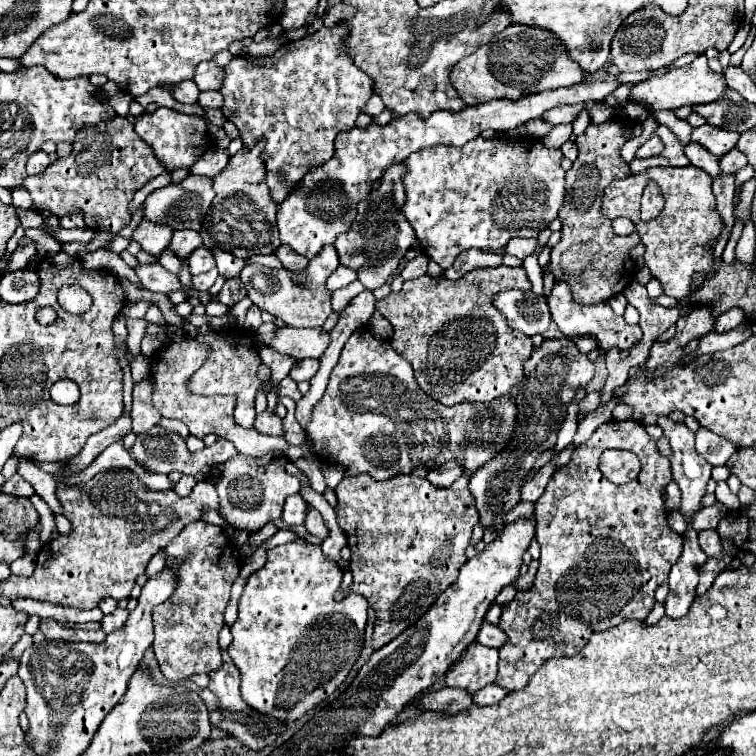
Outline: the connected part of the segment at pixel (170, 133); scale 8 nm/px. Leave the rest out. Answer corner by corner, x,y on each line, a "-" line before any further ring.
158,108
154,114
144,112
140,118
134,120
134,130
144,142
148,142
158,156
158,160
166,166
166,170
176,168
192,168
194,162
206,154
210,148
214,148
212,138
208,134
208,122
200,116
182,114
170,108

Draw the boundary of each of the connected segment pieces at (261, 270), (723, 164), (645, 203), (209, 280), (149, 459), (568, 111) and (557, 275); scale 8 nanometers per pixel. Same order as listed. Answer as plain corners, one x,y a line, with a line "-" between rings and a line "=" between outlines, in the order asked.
326,246
316,258
310,260
304,272
290,272
286,268
272,270
268,266
250,264
240,272
240,280
244,282
248,298
260,310
274,314
276,318
294,328
318,328
326,322
326,318
332,312
330,294
324,290
324,284
339,265
339,257
334,246
=
730,150
726,156
720,158
720,174
722,176
736,174
744,166
746,166
746,158
738,150
=
650,182
642,196
642,220
656,218
662,212
662,208
664,208
664,198
662,198
658,186
654,182
=
212,268
212,270
210,270
210,272
206,272
206,274
192,276
192,286
194,286
194,290
206,292
206,290
216,282
216,278
218,278
218,270
216,270
216,268
=
154,426
154,428
138,434
134,446
130,448
130,456
132,456
134,462
138,462
140,466
144,466
150,472
158,472
158,474
180,472
180,474
190,474
200,482
200,480
206,480
206,476
210,474
214,464
220,464
220,462
226,462
228,458
238,456
238,450
232,446
230,440
218,438
216,440
216,450
214,448
204,448
204,450
194,454
186,448
186,442
184,442
182,436
178,436
176,432
168,432
162,426
=
556,106
552,110
546,110
542,114
542,120
548,122
550,126
560,126
560,124
572,124
574,118
580,114
580,106
=
608,120
598,126
590,124
584,134
576,138
580,154
566,172
566,202
558,214
562,222
562,238
552,248
548,266
544,266
544,272
554,274
554,280
562,280
570,286
572,300
582,306
604,302
624,292
632,282
636,268
628,254
640,242
640,236
636,232
630,236
614,234
610,218
602,214
602,190
606,190
612,180
630,176
628,164
620,158
620,148
624,144
622,128
624,124

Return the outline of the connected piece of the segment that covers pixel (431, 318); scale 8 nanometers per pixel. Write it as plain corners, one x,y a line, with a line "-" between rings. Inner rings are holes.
522,266
480,268
468,272
460,280
448,280
444,276
432,278
426,274
422,278
404,282
400,292
392,292
388,298
376,302
376,310
394,326
394,336
390,340
392,348
412,364
418,386
430,398
436,398
446,406
454,406
460,402
492,402
494,398
508,394
510,388
524,378
522,364
524,358
528,358
528,354
532,354
534,350
532,340
526,334
518,334
516,330
512,330
504,322
504,316
492,306
492,294
508,288
532,290
528,274

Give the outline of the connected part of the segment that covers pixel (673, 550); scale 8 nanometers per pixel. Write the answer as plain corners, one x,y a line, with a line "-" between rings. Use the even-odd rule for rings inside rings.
610,420
610,422
606,422
606,424
600,424
600,426
594,430
594,434
590,436
590,440
584,442
582,446
578,446
578,448
572,452
572,460
568,462
568,466
564,466
562,470
558,470
558,472
550,478
550,482
548,482
544,494
542,494
542,496
538,498
538,502
536,502
536,512
534,512
534,514
536,514
536,540
538,540
538,544
540,544
540,568
538,568
538,572
536,572
536,578
534,578
532,588
526,590
526,592
516,592
514,600
502,606
502,616
500,616
500,624
498,624
498,626
506,632
508,640
506,640
506,644
500,648
500,662
498,662
498,676
496,676
496,684
498,684
498,686
508,688
508,690
524,690
526,684
528,684
528,680
530,680
530,676
532,676
546,660
556,658
556,656
572,656
572,654
578,654
578,652
586,646
588,638
590,638
594,632
602,632
602,630
608,630
608,628
612,628
612,626
618,626
620,622
624,622
624,620
628,620
628,618
646,620
646,616
650,614
650,610
652,610
652,606
654,606
654,602
656,602
656,598
654,598
656,588
658,588
660,584
666,584
666,582
668,582
668,572
670,572
672,564
682,556
682,534
674,532
674,530
666,524
666,516
668,516
668,514
666,514
666,508
664,508
664,490
666,490
666,486
670,484
670,480
672,480
670,460
658,452
656,442
646,434
646,430
644,430
642,426
636,426
636,422
632,422
632,420
626,420
626,422
-
606,448
624,448
624,450
634,452
634,454
642,460
642,470
640,470
638,478
632,480
632,482
628,482
628,484
620,484
620,486
616,486
616,484
612,484
610,480
606,480
606,478
602,476
602,472
598,470
598,458
600,458
600,454
602,454

